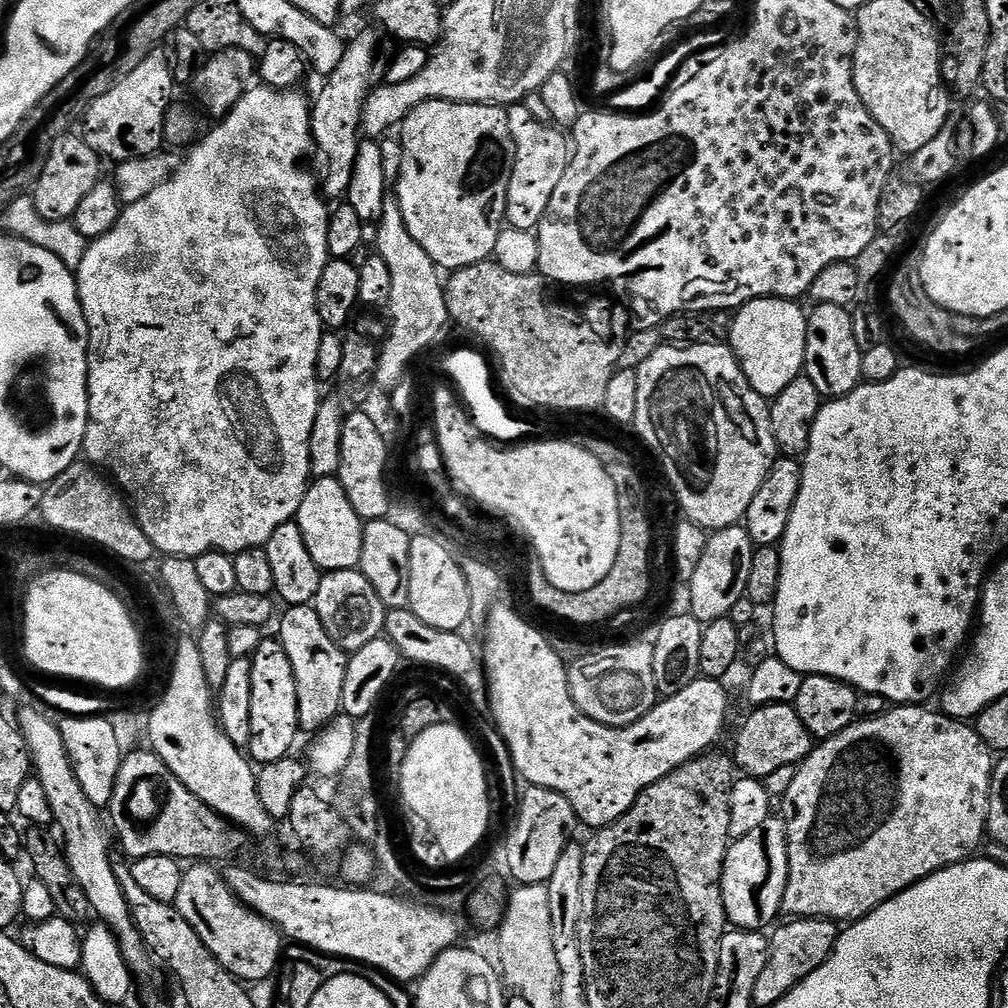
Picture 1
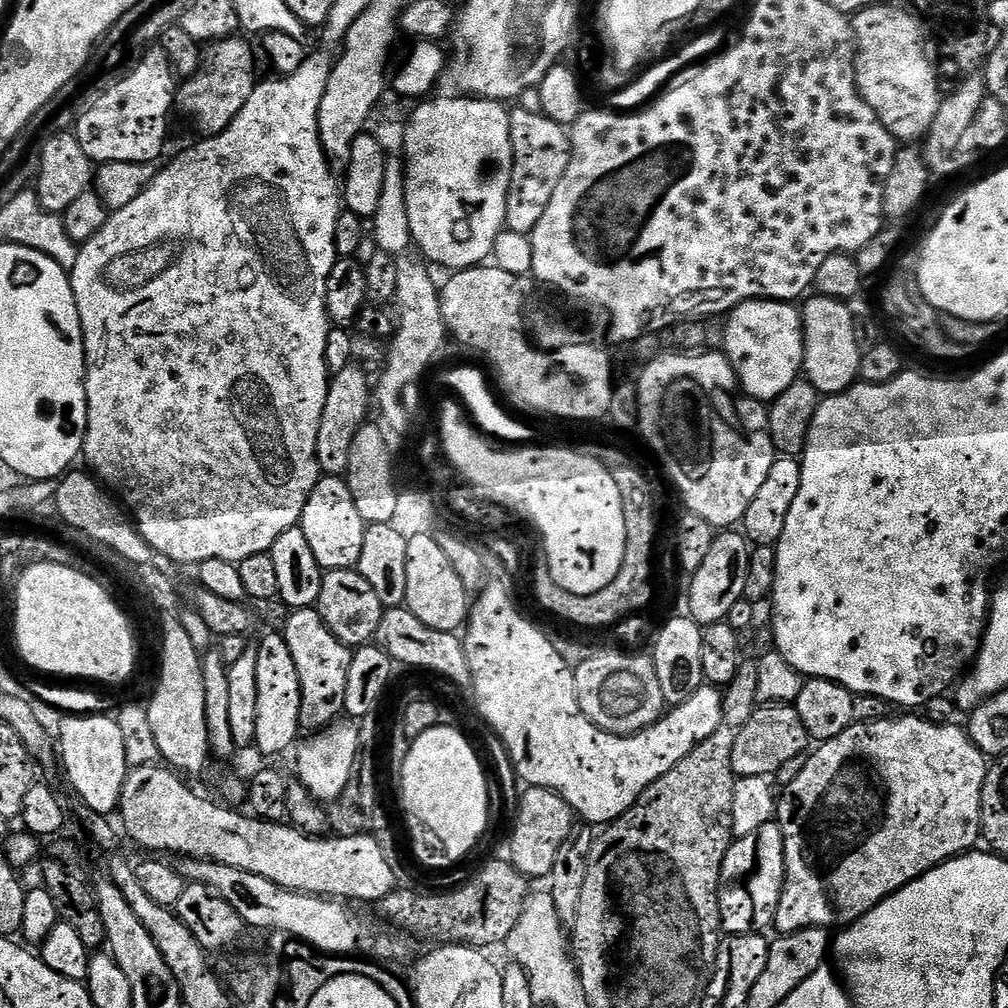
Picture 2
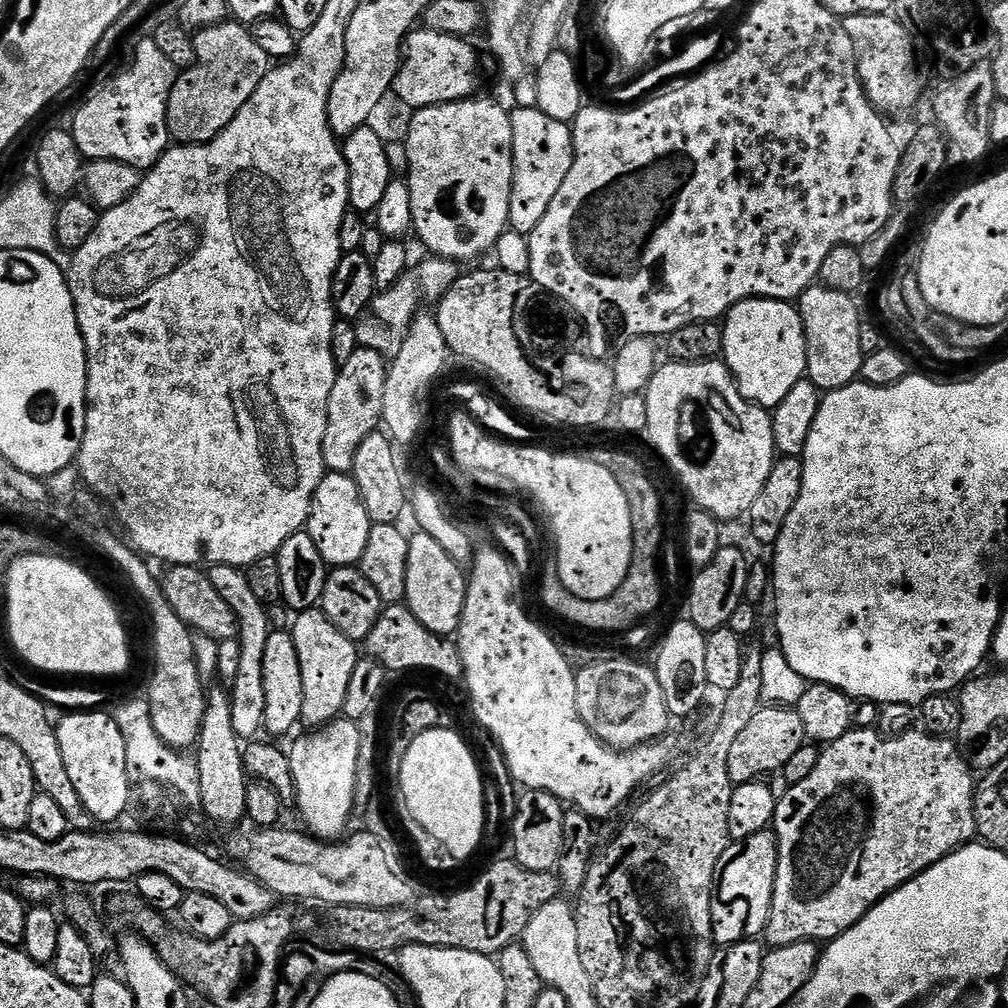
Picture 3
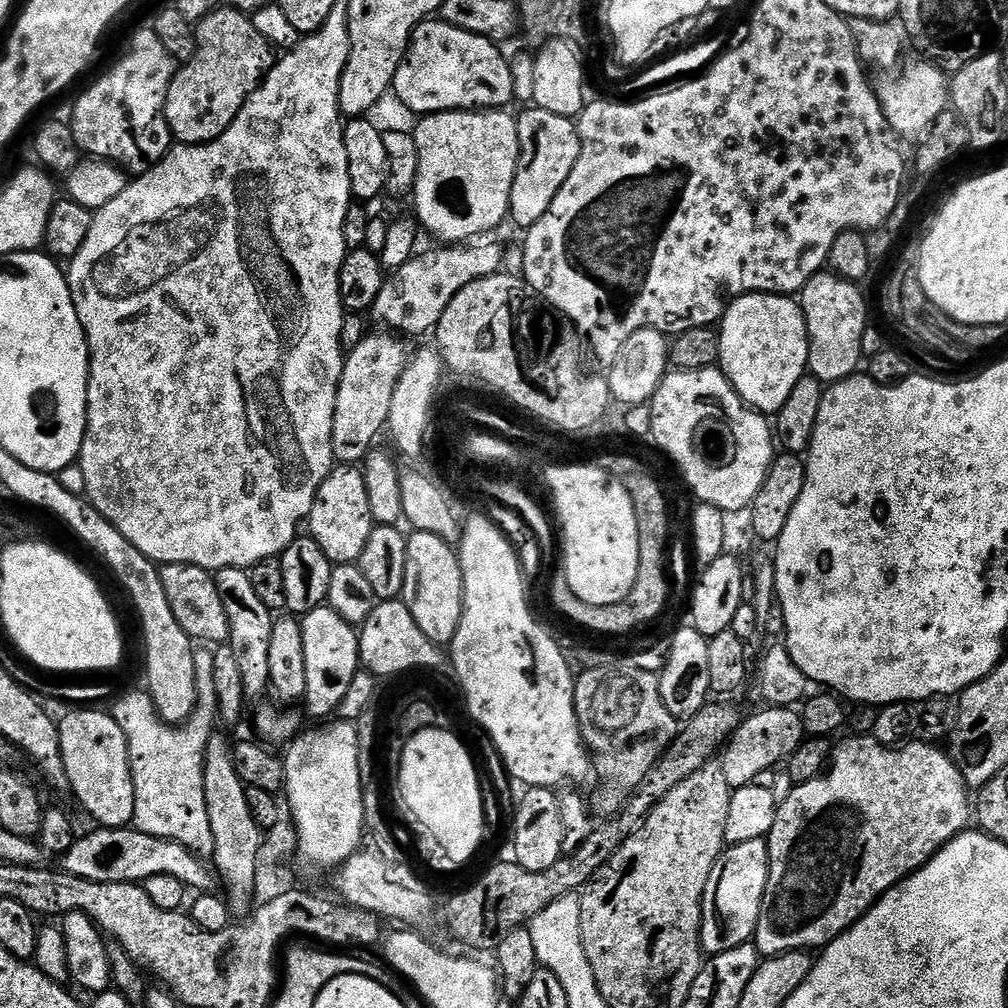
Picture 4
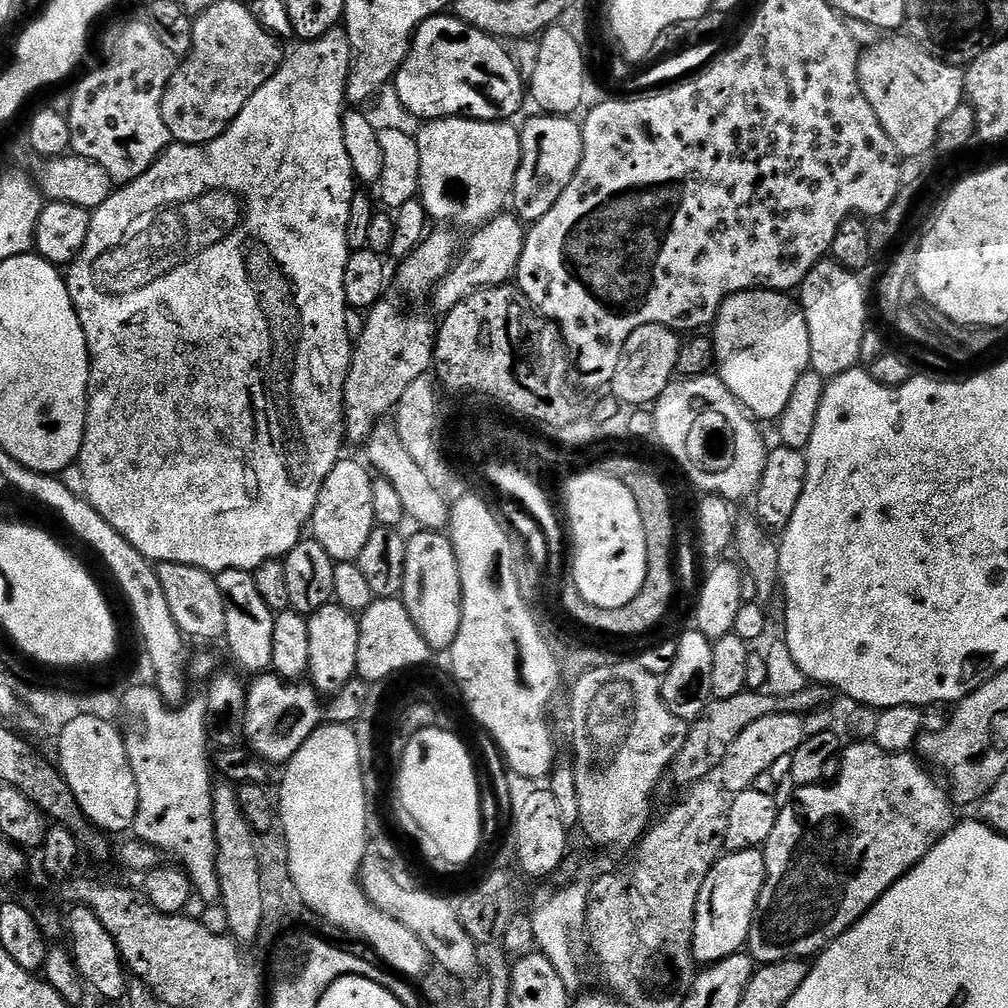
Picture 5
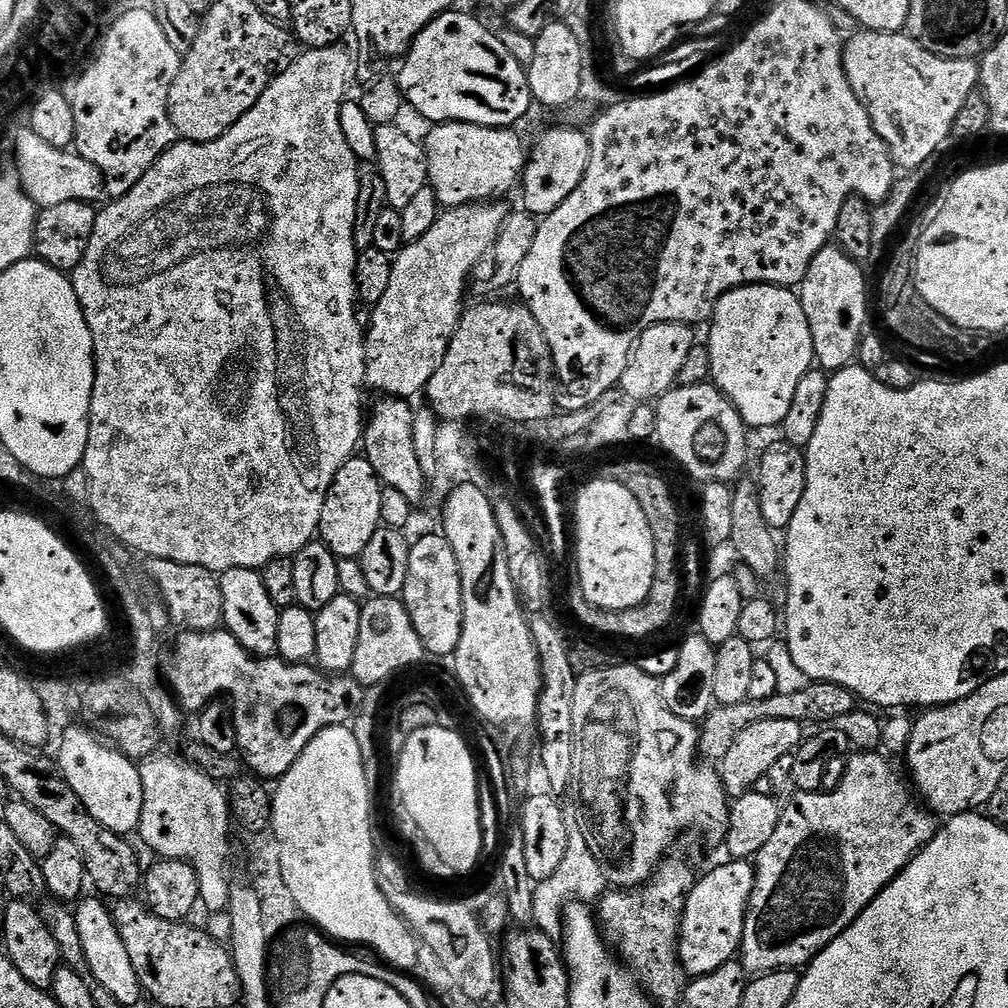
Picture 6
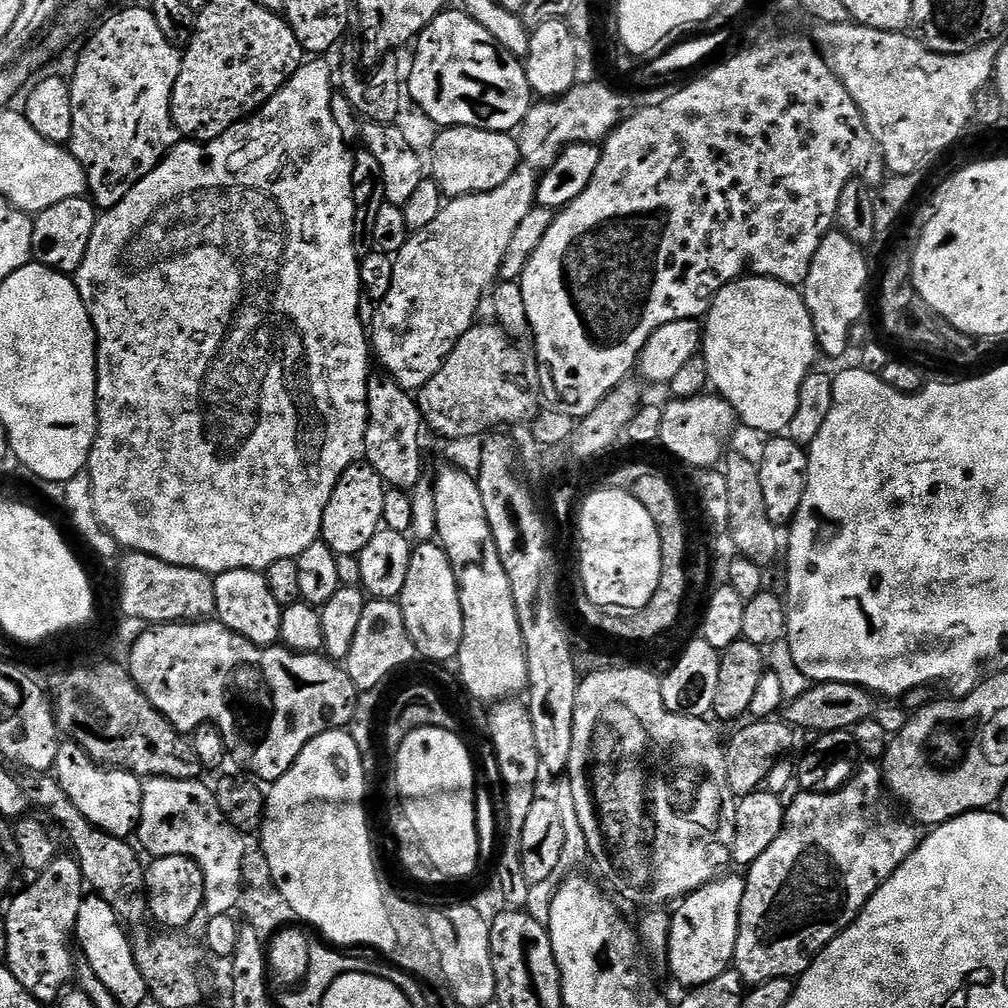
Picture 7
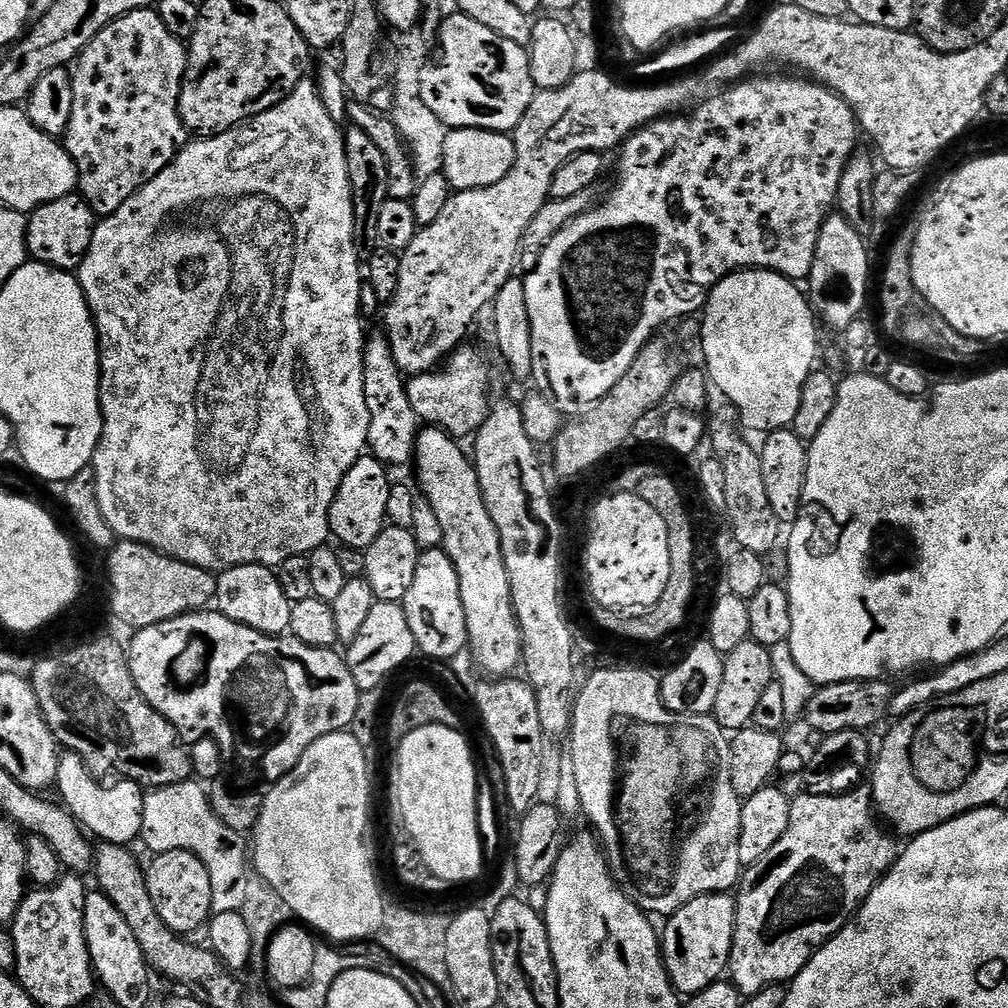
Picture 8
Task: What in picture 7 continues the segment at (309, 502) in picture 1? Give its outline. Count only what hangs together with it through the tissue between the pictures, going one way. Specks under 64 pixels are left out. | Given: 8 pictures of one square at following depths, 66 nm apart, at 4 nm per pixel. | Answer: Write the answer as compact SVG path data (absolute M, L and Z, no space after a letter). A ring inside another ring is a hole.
M357 462L338 478L338 486L334 486L334 494L330 494L330 502L326 502L326 514L322 514L322 530L320 535L323 543L330 546L330 550L340 555L354 555L359 557L360 551L380 531L384 523L382 502L386 485L384 479L368 465L367 462Z

